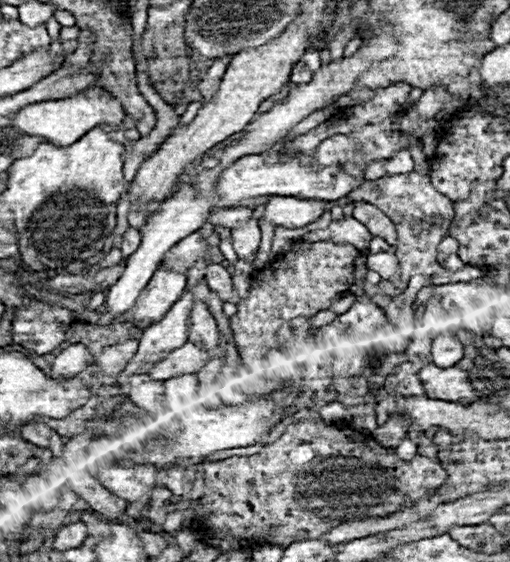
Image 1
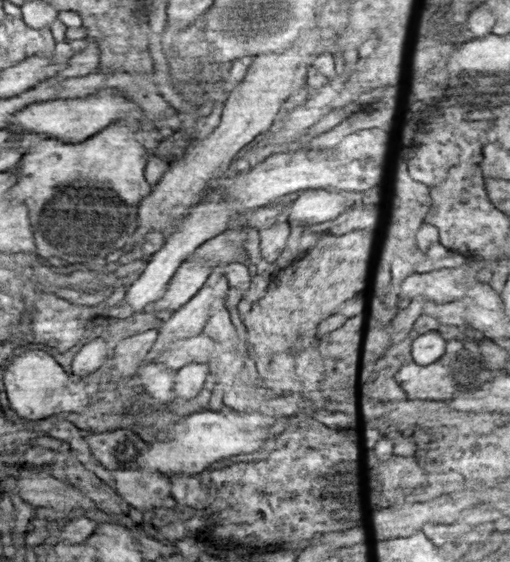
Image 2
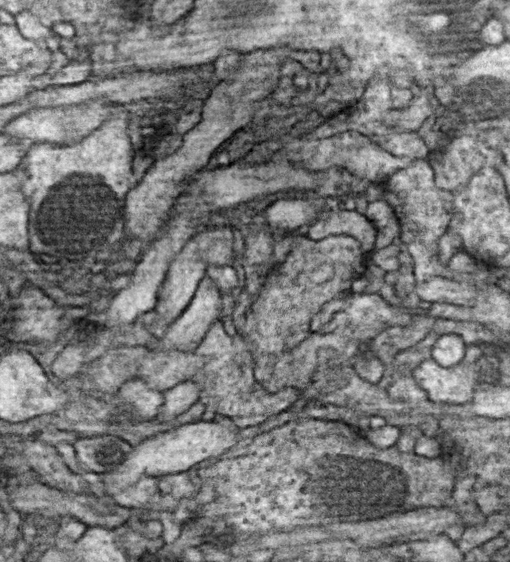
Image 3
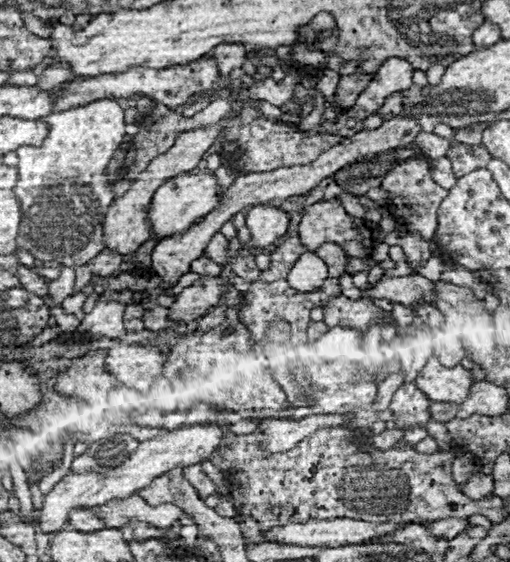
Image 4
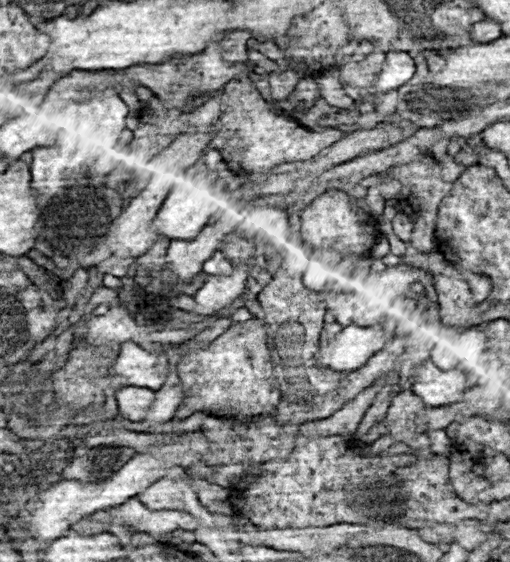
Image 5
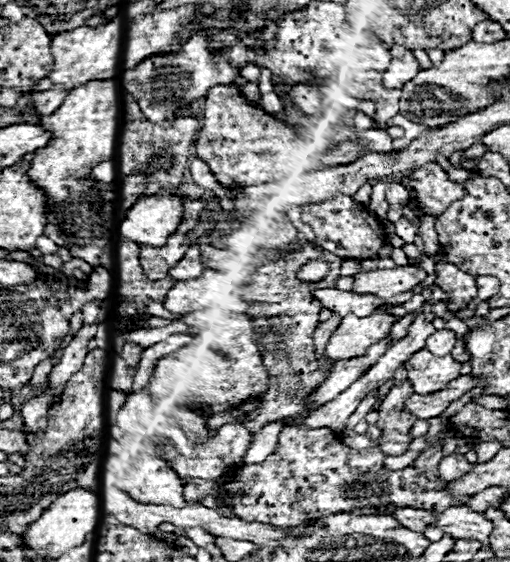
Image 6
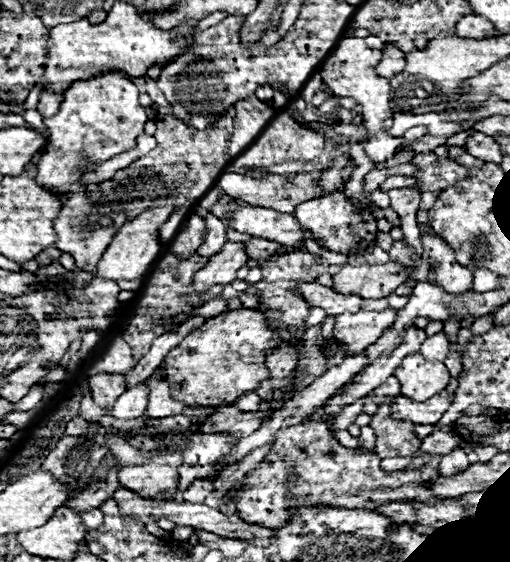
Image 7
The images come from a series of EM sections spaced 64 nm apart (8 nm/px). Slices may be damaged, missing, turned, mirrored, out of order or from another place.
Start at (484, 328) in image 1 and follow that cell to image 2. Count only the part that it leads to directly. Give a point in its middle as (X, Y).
(456, 313)

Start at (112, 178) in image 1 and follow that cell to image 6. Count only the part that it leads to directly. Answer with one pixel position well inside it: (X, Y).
(101, 122)

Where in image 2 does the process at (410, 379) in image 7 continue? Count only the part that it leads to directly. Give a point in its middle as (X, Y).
(427, 382)

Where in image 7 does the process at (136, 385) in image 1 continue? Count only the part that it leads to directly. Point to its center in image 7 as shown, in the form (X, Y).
(105, 389)

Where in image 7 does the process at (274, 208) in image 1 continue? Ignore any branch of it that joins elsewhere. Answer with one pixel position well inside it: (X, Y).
(280, 227)

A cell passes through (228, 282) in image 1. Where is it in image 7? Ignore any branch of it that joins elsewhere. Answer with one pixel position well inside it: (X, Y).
(216, 239)

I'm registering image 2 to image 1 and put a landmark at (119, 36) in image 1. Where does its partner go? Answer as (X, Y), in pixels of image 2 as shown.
(134, 34)

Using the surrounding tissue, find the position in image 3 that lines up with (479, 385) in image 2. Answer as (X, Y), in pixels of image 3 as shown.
(498, 390)

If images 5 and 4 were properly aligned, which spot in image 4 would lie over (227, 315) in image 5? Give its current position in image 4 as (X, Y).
(213, 314)

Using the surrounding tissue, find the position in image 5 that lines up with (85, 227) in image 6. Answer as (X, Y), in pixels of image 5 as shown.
(80, 226)

